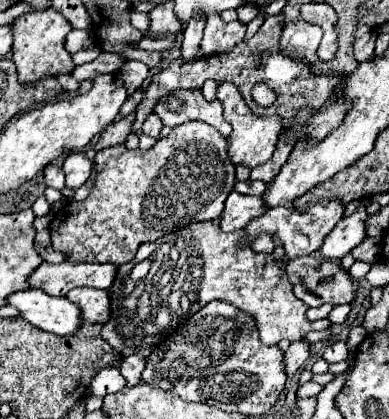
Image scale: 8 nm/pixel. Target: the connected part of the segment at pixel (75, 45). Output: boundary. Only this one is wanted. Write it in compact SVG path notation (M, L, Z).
M72 29L68 35L66 35L66 49L74 55L78 53L80 49L86 49L94 43L94 37L90 31L78 31L78 29Z

